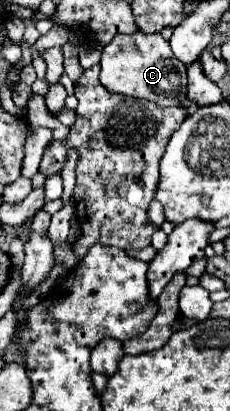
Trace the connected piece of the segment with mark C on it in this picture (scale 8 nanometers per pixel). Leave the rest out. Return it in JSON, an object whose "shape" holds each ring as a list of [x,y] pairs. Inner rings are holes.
{"shape":[[[136,31],[132,35],[116,35],[104,47],[100,65],[100,83],[112,93],[150,99],[160,107],[182,105],[186,101],[186,65],[172,55],[168,41],[160,33]]]}

